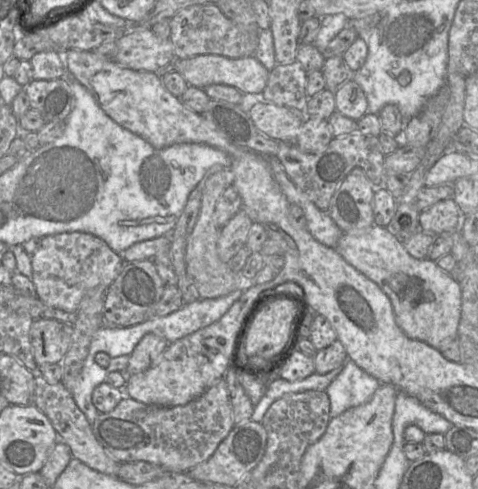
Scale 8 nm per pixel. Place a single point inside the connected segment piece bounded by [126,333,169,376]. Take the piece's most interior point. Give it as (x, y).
(147, 353)

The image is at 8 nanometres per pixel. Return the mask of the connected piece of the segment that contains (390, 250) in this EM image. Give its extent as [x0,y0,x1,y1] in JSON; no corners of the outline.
[336,224,461,351]

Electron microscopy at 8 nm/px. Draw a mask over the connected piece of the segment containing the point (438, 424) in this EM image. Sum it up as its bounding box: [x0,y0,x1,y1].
[392,391,453,446]

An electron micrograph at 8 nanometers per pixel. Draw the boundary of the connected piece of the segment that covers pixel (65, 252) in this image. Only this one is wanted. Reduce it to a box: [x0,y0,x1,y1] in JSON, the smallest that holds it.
[31,232,124,313]

